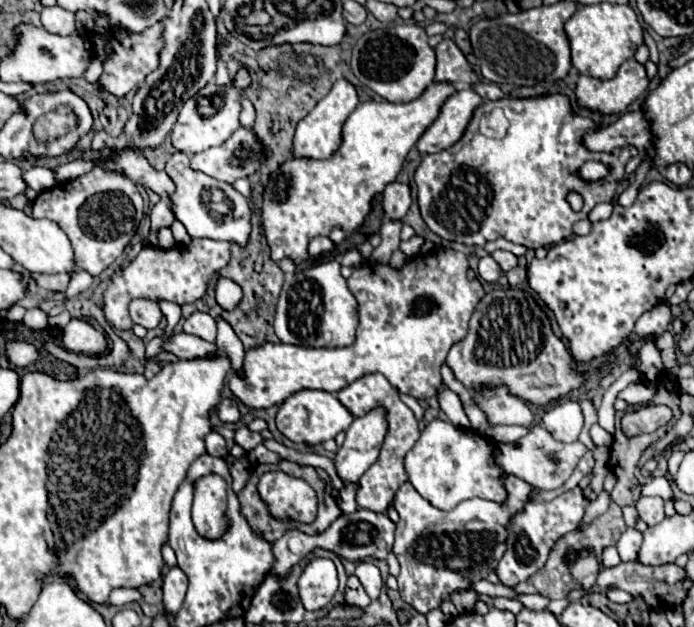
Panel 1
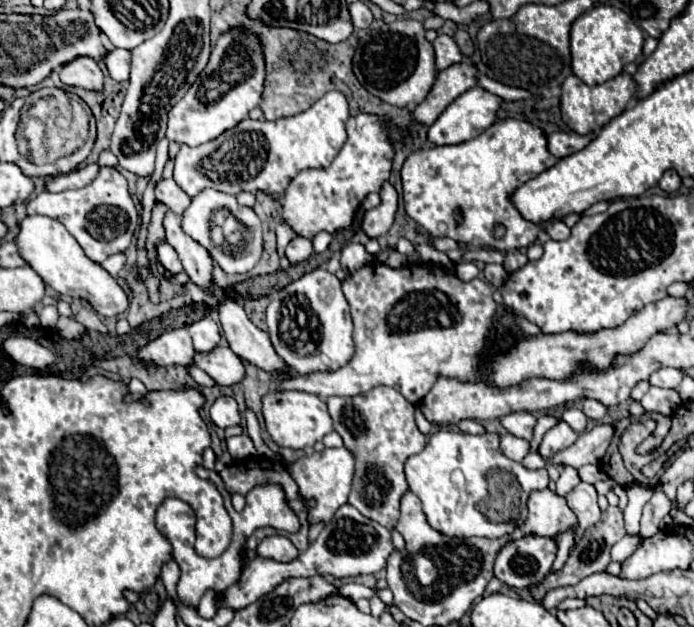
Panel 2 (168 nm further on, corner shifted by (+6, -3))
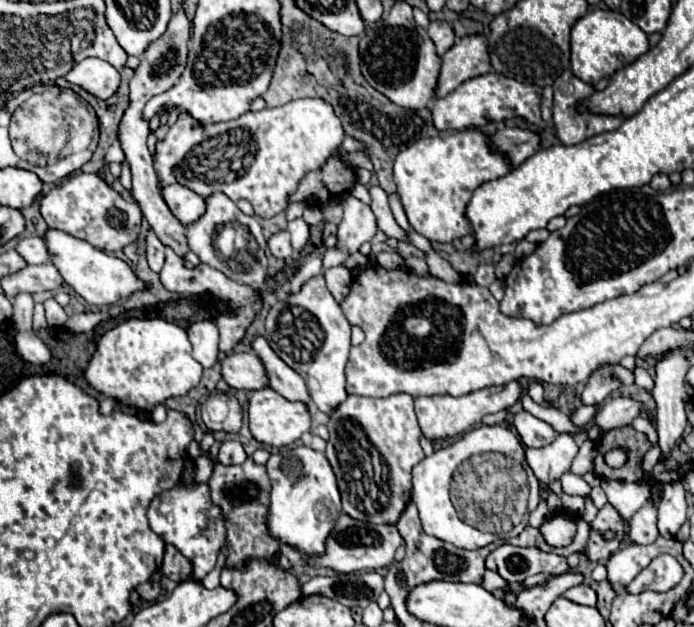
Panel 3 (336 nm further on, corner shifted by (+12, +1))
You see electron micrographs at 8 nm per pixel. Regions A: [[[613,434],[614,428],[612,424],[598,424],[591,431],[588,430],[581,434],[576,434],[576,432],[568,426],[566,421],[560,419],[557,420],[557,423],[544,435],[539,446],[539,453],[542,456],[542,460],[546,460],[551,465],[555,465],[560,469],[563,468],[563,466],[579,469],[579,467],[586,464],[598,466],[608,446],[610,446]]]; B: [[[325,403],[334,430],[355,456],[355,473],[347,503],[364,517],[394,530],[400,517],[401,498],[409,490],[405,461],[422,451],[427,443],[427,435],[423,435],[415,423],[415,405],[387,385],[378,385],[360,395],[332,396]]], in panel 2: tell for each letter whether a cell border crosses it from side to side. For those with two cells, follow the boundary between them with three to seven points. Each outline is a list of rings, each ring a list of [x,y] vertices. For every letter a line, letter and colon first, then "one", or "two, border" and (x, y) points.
A: two, border (579, 434), (571, 444), (555, 451), (547, 460)
B: one

